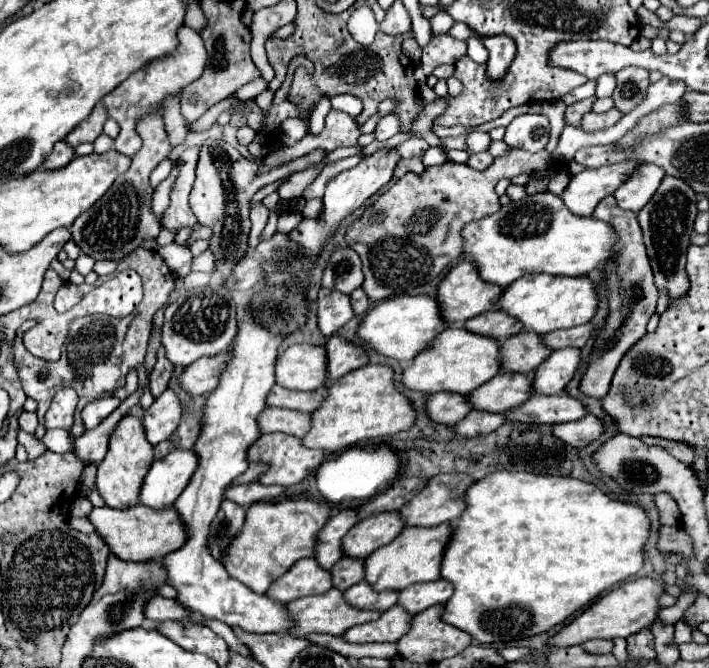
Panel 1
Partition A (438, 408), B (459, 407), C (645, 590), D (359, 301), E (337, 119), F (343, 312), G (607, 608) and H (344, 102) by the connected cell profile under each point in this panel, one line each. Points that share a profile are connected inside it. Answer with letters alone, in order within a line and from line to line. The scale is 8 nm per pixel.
A B
C G
D
E
F
H

